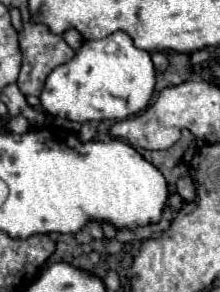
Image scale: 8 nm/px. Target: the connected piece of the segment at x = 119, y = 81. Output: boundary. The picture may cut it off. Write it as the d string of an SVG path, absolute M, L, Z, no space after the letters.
M124 32L102 40L86 40L76 56L48 74L40 94L42 108L56 118L74 122L122 120L144 110L154 92L154 64L146 50L132 44Z

